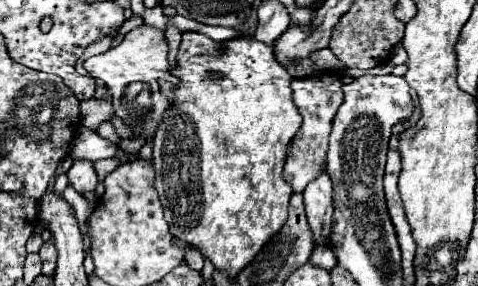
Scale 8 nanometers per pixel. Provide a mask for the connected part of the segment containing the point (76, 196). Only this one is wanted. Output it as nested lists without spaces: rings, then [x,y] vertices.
[[[67,186],[65,188],[65,192],[63,192],[63,196],[67,198],[67,202],[73,206],[73,210],[75,210],[75,214],[77,214],[77,220],[79,220],[79,224],[81,224],[81,230],[83,230],[83,236],[85,236],[85,220],[87,220],[87,216],[89,216],[89,212],[92,212],[96,206],[96,202],[87,202],[79,192],[75,192],[73,190],[73,186]]]

